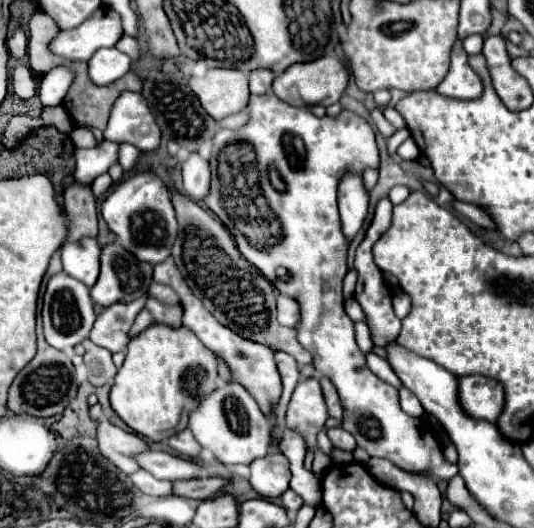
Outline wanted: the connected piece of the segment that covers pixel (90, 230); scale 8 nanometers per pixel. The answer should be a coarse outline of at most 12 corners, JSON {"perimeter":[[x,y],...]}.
{"perimeter":[[76,183],[64,193],[68,237],[96,237],[96,201]]}

